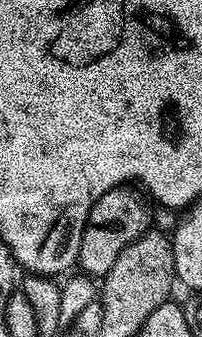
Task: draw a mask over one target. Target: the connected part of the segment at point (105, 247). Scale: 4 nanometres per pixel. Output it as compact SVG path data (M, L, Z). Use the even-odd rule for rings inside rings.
M123 185L117 186L91 206L79 250L78 266L84 274L92 277L107 275L109 269L113 269L113 261L117 261L120 253L130 243L140 239L152 226L151 211L147 208L148 200L143 200L137 192L126 191L127 189Z

